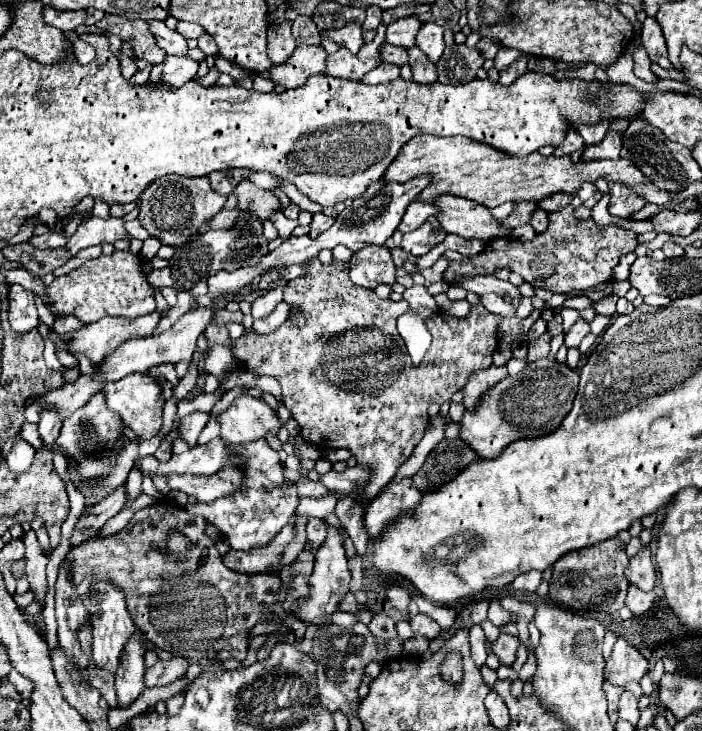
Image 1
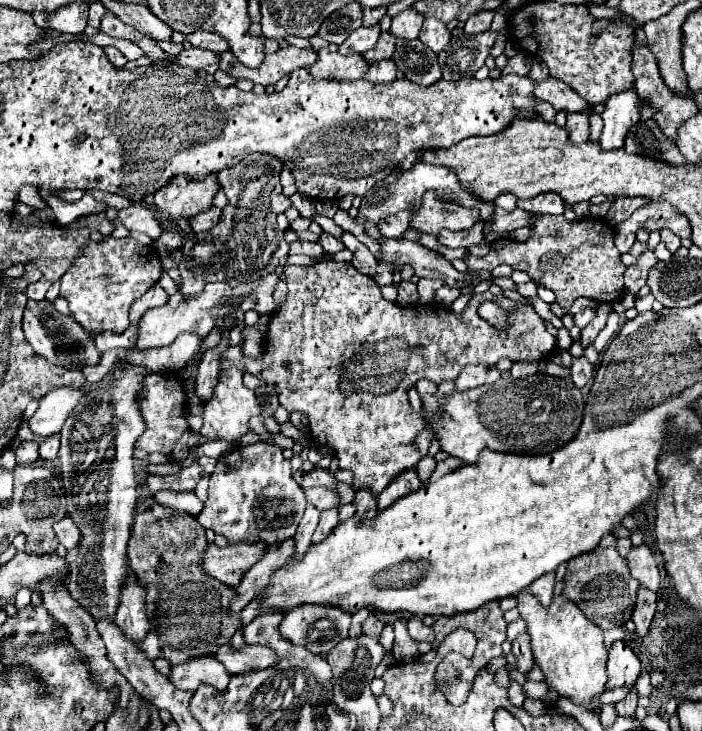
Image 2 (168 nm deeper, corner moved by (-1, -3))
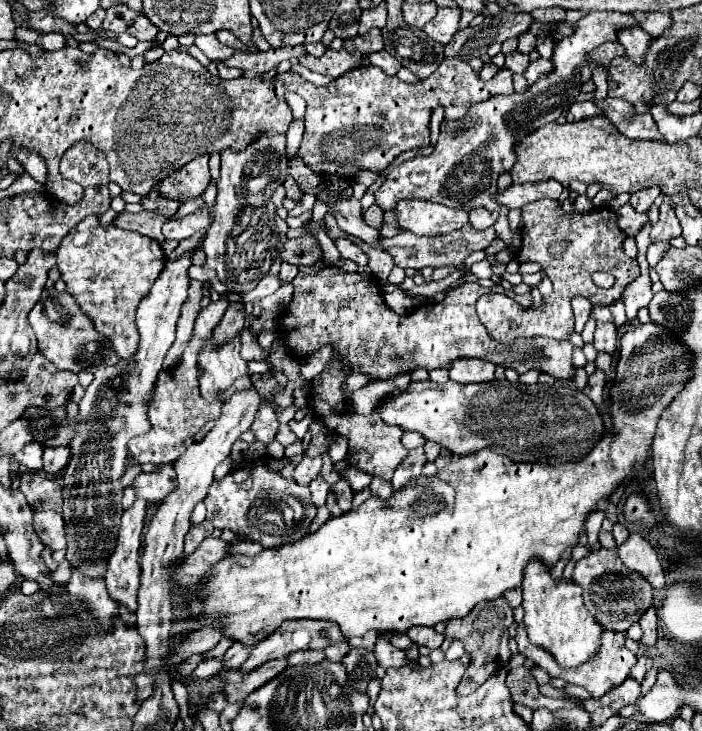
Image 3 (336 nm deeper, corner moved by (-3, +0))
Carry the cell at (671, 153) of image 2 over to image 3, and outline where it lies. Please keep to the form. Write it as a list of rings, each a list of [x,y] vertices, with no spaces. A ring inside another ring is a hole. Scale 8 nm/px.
[[[606,97],[600,103],[600,109],[616,125],[616,129],[622,135],[626,135],[628,139],[658,139],[658,141],[664,141],[664,137],[660,135],[654,119],[650,117],[650,113],[636,113],[634,107],[630,107],[630,103],[626,103],[626,99]]]

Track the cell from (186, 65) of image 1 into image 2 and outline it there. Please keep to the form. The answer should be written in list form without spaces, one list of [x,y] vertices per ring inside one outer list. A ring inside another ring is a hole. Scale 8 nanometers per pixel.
[[[190,48],[190,50],[184,50],[173,61],[178,66],[186,68],[192,68],[196,72],[208,68],[210,64],[216,64],[218,62],[218,54],[216,52],[210,52],[210,50],[202,50],[202,48]]]

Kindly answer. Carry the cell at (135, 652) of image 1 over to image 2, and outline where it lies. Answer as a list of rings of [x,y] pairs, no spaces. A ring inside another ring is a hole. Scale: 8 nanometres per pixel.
[[[130,568],[114,622],[124,632],[124,636],[130,638],[138,648],[140,642],[144,642],[146,634],[150,632],[150,620],[146,616],[146,590],[138,586]]]

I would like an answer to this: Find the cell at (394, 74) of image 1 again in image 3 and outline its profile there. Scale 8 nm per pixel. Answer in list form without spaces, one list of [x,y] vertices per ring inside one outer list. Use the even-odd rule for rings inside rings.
[[[384,49],[382,51],[378,51],[378,53],[370,53],[368,55],[368,61],[372,63],[372,65],[376,65],[376,67],[380,67],[386,75],[396,75],[398,71],[400,71],[400,63],[398,63],[398,59],[394,59],[390,53],[386,53]]]

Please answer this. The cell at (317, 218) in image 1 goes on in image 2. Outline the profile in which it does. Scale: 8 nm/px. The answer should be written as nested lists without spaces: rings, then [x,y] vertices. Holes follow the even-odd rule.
[[[322,232],[322,234],[320,234],[318,244],[320,244],[326,252],[338,252],[338,250],[342,248],[342,244],[340,244],[332,234],[328,234],[328,232]]]

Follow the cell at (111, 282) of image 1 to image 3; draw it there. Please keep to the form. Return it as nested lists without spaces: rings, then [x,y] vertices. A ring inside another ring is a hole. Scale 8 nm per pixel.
[[[90,215],[86,219],[82,219],[60,243],[58,251],[56,251],[56,267],[62,273],[62,281],[66,283],[68,291],[76,297],[78,305],[84,309],[84,313],[96,323],[96,331],[104,335],[104,317],[106,317],[106,327],[108,327],[108,337],[112,341],[112,349],[116,351],[116,355],[120,359],[128,359],[134,355],[134,351],[138,349],[138,329],[134,323],[136,317],[136,309],[138,309],[138,299],[142,299],[142,295],[146,295],[146,291],[150,291],[150,287],[154,285],[154,281],[158,279],[166,257],[164,251],[160,247],[158,241],[136,233],[136,231],[128,231],[128,229],[120,229],[116,225],[102,225],[98,215]]]

